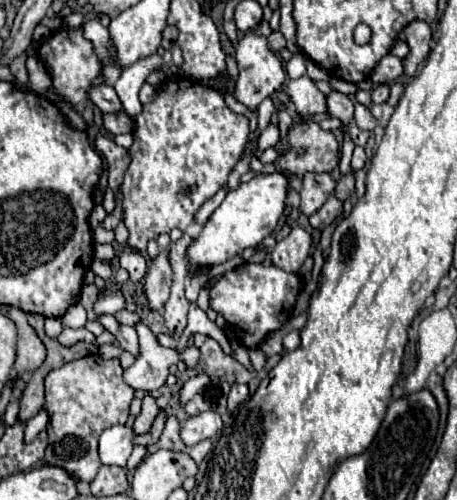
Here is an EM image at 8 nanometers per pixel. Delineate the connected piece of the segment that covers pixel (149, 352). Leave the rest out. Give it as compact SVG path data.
M144 322L136 324L136 332L140 338L140 356L128 370L124 370L124 382L134 390L152 392L166 384L168 368L176 364L180 356L176 350L160 346Z

